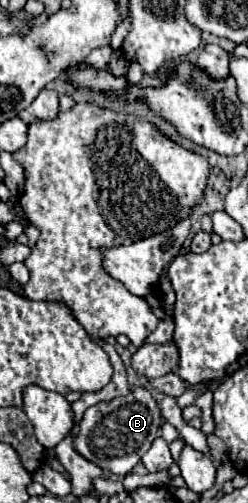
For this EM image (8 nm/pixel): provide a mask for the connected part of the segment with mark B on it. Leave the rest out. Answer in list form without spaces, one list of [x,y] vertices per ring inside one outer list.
[[[145,387],[131,389],[129,395],[115,397],[107,403],[97,403],[85,411],[81,429],[75,441],[75,449],[101,469],[109,469],[115,475],[127,475],[145,455],[161,429],[161,409]]]

